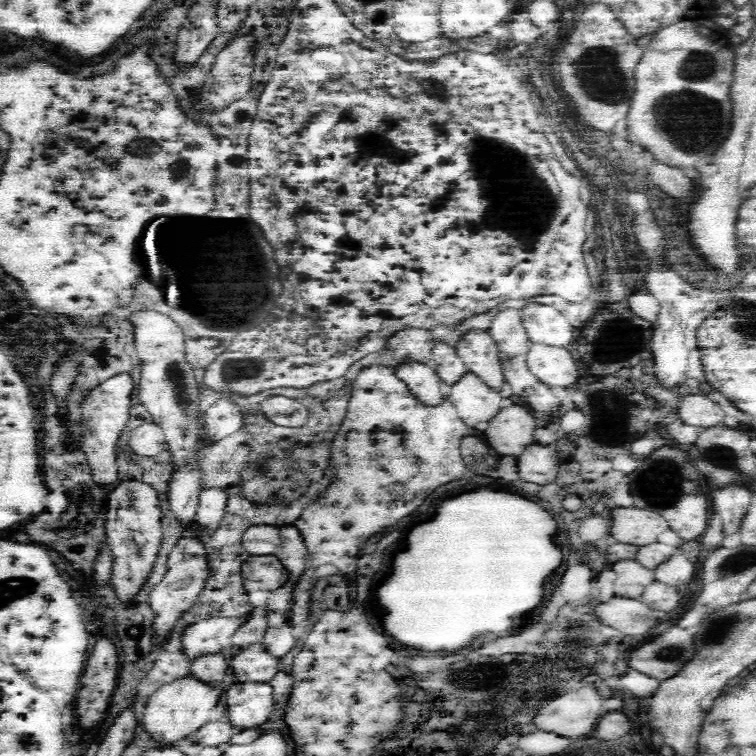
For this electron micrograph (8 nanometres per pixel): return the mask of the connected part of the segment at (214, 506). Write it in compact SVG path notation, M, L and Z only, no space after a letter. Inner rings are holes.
M214 484L212 488L206 488L200 492L200 504L198 504L198 514L196 514L196 526L200 530L208 528L208 532L212 534L220 520L226 518L226 506L228 506L228 494L226 488L220 488L218 484Z

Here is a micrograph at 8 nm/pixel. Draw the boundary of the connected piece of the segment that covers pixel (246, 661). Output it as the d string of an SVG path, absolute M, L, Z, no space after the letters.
M258 642L240 648L240 654L230 660L238 682L268 682L274 678L276 664L280 658L268 654L268 650Z

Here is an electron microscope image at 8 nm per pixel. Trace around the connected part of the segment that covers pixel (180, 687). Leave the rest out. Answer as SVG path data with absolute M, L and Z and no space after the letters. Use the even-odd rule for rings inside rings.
M192 676L180 678L176 682L162 686L160 690L156 690L156 694L152 694L148 698L148 706L144 710L140 726L146 730L146 734L150 734L150 738L154 742L164 742L164 744L172 746L172 742L184 740L184 738L192 736L194 732L198 732L202 726L206 726L210 722L210 714L216 708L216 702L220 698L224 698L224 696L220 696L218 688L212 688Z

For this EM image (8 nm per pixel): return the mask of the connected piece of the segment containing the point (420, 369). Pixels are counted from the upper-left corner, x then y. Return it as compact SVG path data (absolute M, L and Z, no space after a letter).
M408 358L406 362L396 364L394 372L400 380L408 384L408 388L418 396L420 402L426 402L428 406L436 406L446 398L440 392L442 378L436 374L436 370L430 364Z

